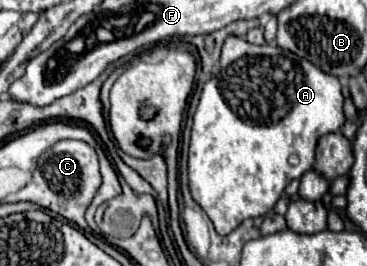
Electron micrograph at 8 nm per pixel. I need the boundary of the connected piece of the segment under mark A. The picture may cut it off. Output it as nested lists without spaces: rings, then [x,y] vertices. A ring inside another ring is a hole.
[[[242,37],[226,39],[220,57],[220,73],[204,85],[194,113],[188,159],[192,199],[212,219],[220,235],[230,233],[248,217],[266,215],[284,193],[284,187],[312,169],[316,141],[326,133],[338,131],[346,121],[342,101],[338,77],[322,73],[310,61],[278,45],[252,45]],[[290,155],[298,157],[298,165],[288,163]]]

